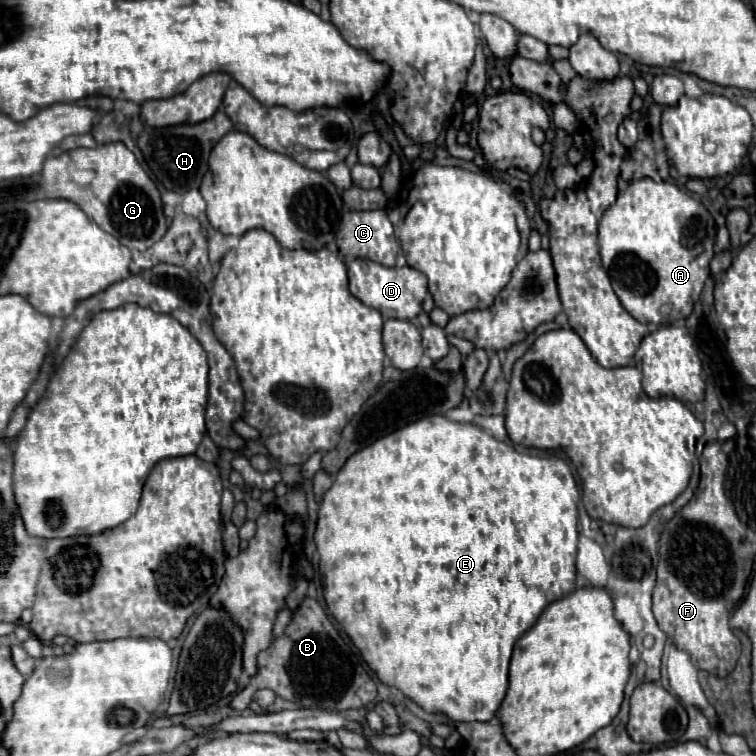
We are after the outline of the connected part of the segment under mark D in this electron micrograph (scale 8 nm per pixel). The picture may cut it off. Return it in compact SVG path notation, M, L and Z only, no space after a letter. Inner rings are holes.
M352 260L348 262L348 278L350 278L350 294L356 296L370 308L376 308L384 318L412 320L422 312L422 302L428 294L428 278L418 270L404 268L384 268L374 262Z

